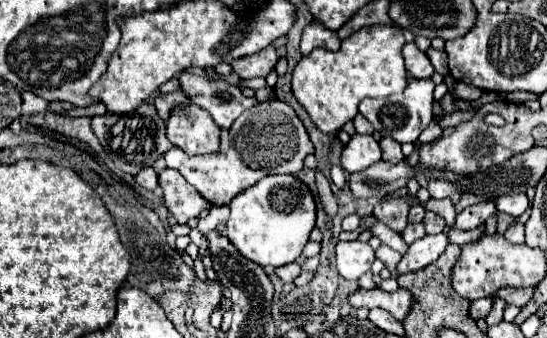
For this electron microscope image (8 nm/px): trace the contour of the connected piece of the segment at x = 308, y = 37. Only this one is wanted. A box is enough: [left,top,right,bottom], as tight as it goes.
[300,22,340,54]

